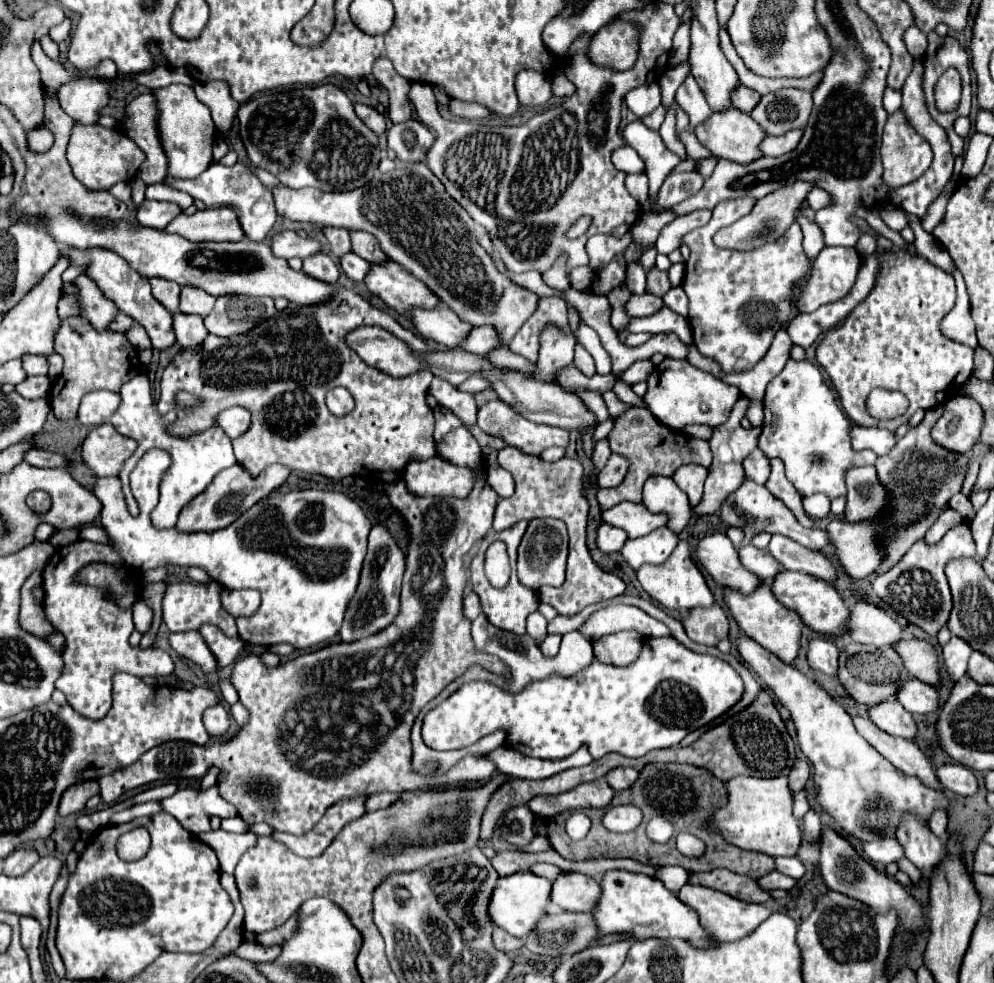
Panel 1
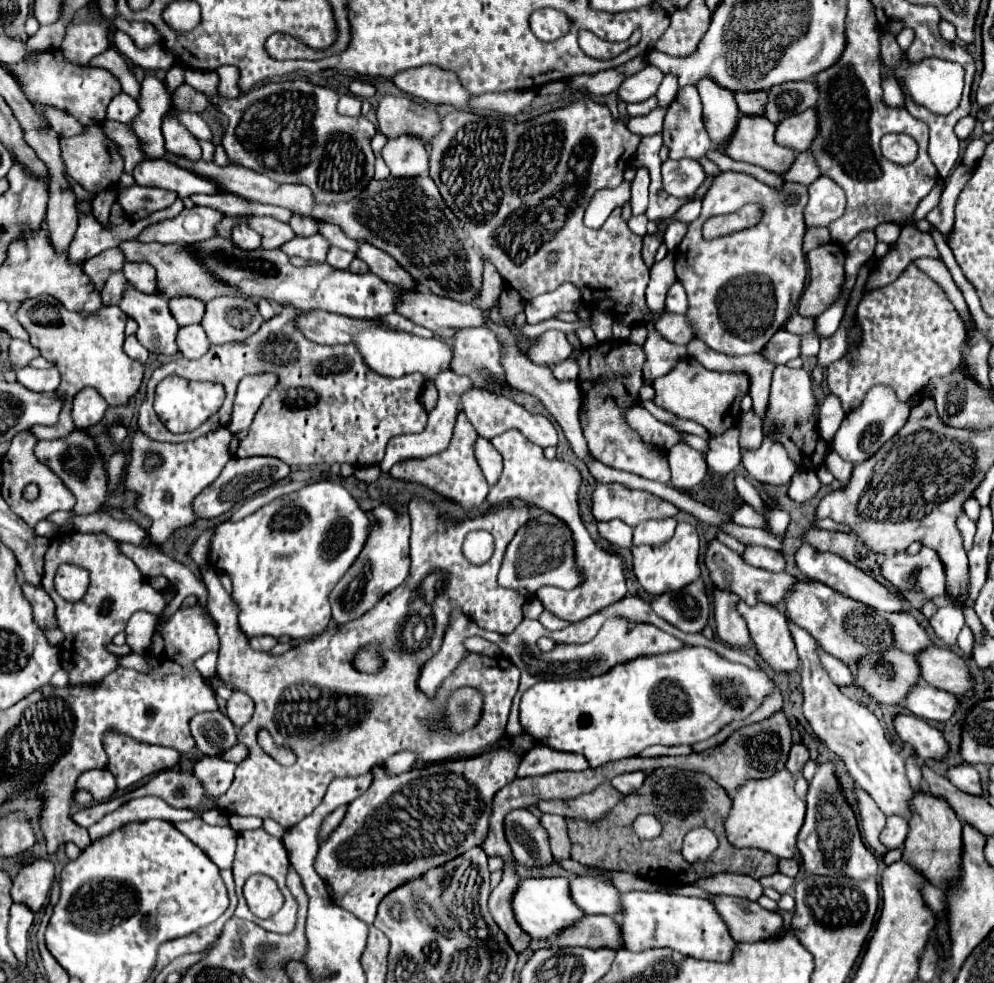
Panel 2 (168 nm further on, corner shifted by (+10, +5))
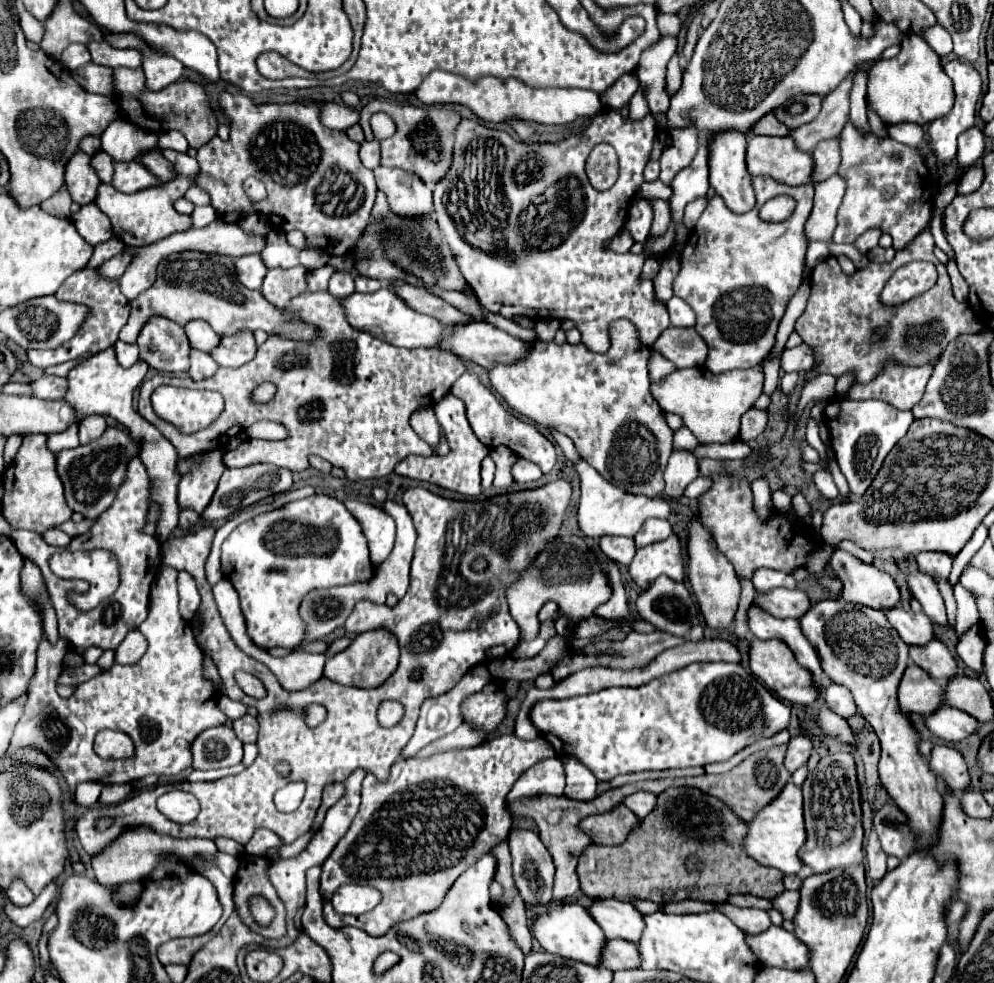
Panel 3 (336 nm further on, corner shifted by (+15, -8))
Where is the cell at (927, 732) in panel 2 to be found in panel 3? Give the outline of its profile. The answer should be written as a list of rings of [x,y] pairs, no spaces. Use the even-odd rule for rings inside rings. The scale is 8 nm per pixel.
[[[935,746],[931,752],[929,766],[935,772],[935,776],[941,778],[953,792],[969,790],[971,776],[969,776],[963,756],[955,748]]]

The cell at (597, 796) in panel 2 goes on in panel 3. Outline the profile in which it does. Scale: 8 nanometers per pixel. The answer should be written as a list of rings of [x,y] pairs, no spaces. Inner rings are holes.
[[[619,806],[609,814],[589,816],[585,818],[585,822],[581,822],[581,828],[597,844],[607,844],[607,846],[623,844],[637,826],[639,826],[639,818],[627,806]]]

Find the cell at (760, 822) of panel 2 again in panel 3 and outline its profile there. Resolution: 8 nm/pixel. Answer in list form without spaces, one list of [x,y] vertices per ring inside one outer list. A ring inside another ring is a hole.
[[[789,782],[785,786],[785,792],[781,792],[775,798],[775,802],[765,806],[765,810],[761,810],[757,818],[753,818],[753,822],[749,822],[749,834],[745,838],[745,852],[749,852],[751,858],[763,866],[777,868],[783,874],[797,874],[803,868],[803,862],[797,856],[797,852],[805,844],[805,840],[807,840],[807,832],[805,832],[805,822],[803,822],[801,788]]]

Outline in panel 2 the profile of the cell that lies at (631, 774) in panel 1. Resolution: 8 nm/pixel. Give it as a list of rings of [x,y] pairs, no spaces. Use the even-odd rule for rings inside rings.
[[[632,771],[632,773],[622,773],[622,775],[614,777],[614,781],[610,781],[610,783],[614,789],[618,789],[622,795],[626,795],[626,793],[632,793],[634,789],[638,789],[638,785],[642,785],[644,777],[646,777],[646,773]]]

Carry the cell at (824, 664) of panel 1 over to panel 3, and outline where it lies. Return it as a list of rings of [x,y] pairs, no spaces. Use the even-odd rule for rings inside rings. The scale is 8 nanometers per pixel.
[[[829,684],[829,688],[825,690],[825,700],[827,700],[829,710],[839,714],[841,718],[851,718],[857,714],[857,706],[853,702],[853,696],[849,694],[849,690],[845,690],[845,686]]]

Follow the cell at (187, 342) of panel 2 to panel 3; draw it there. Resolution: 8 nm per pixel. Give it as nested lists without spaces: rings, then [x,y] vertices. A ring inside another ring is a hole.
[[[193,350],[193,354],[191,354],[191,368],[189,368],[189,376],[193,380],[211,378],[217,370],[219,370],[219,366],[209,354],[201,354],[199,350]]]

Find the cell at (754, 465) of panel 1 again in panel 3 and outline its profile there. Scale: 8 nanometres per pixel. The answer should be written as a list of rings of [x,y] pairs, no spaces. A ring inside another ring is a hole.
[[[753,408],[753,410],[745,412],[743,418],[741,418],[741,434],[739,434],[739,438],[745,440],[745,442],[757,438],[767,428],[767,418],[769,418],[767,410]]]

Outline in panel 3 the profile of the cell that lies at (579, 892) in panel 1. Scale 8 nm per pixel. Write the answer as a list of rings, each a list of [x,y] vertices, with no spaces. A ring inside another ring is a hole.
[[[595,902],[589,914],[603,928],[607,938],[621,938],[637,944],[645,928],[641,912],[627,902]]]

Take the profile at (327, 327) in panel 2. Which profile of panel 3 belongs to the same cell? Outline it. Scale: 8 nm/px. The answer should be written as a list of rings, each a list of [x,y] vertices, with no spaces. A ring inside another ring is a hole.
[[[179,252],[165,258],[157,268],[155,284],[141,296],[131,302],[131,316],[125,328],[121,328],[119,340],[133,344],[145,326],[145,322],[153,316],[163,316],[179,326],[189,324],[191,320],[207,322],[219,336],[231,336],[241,330],[265,330],[267,334],[285,334],[287,338],[297,338],[303,342],[311,342],[317,336],[317,328],[305,322],[289,322],[283,310],[273,310],[269,302],[265,302],[263,294],[257,290],[249,290],[241,286],[237,278],[237,270],[233,258],[219,254],[203,254],[203,252]]]

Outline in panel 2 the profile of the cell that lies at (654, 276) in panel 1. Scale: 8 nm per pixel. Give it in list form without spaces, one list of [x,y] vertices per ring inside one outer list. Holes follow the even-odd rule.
[[[646,235],[646,237],[644,237],[644,245],[642,245],[642,259],[644,259],[646,267],[652,267],[652,265],[654,265],[654,255],[656,255],[656,251],[658,251],[660,243],[662,243],[662,241],[660,241],[660,235],[656,235],[656,237]]]

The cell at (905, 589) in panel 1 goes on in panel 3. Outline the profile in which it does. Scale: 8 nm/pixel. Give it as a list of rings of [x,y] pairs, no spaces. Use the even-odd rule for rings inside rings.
[[[919,552],[917,554],[917,566],[925,570],[925,574],[947,578],[953,566],[953,558],[945,552]]]

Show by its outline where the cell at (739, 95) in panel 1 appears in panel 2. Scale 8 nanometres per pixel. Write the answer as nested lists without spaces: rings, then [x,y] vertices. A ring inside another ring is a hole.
[[[750,91],[750,93],[736,93],[736,103],[740,113],[744,115],[762,115],[766,103],[766,91]]]

